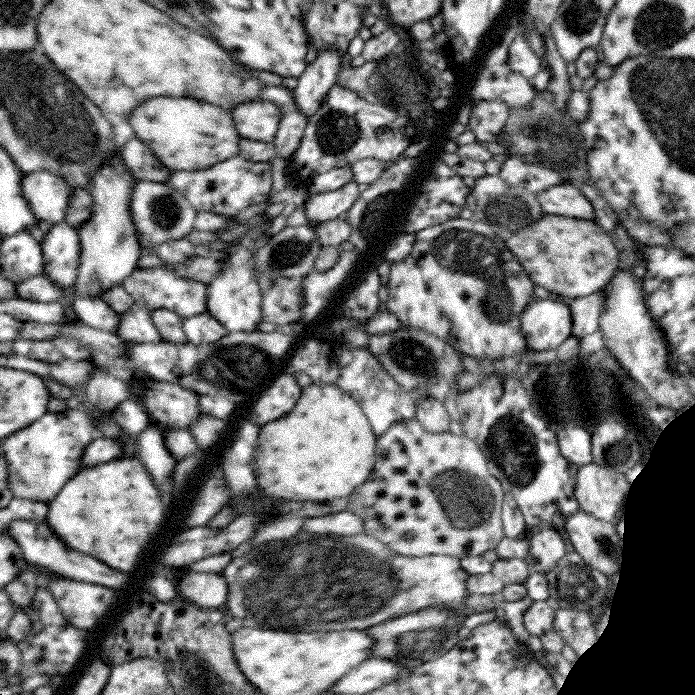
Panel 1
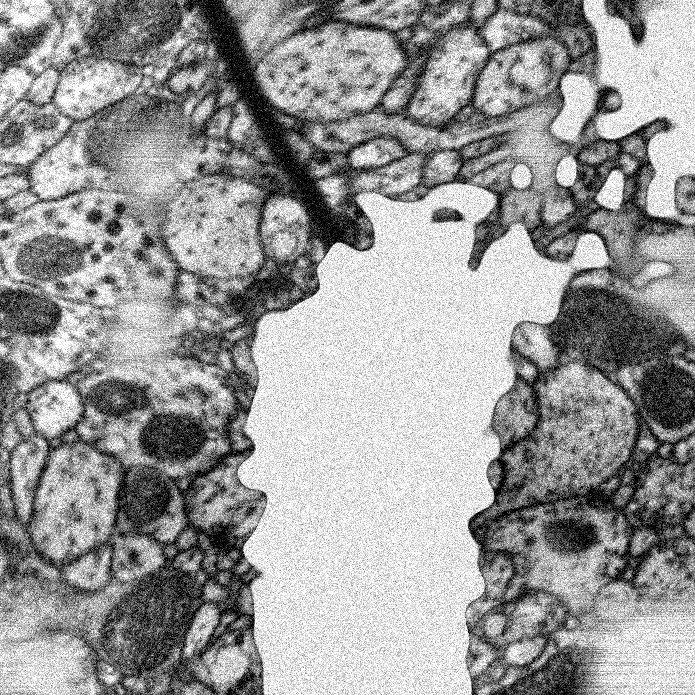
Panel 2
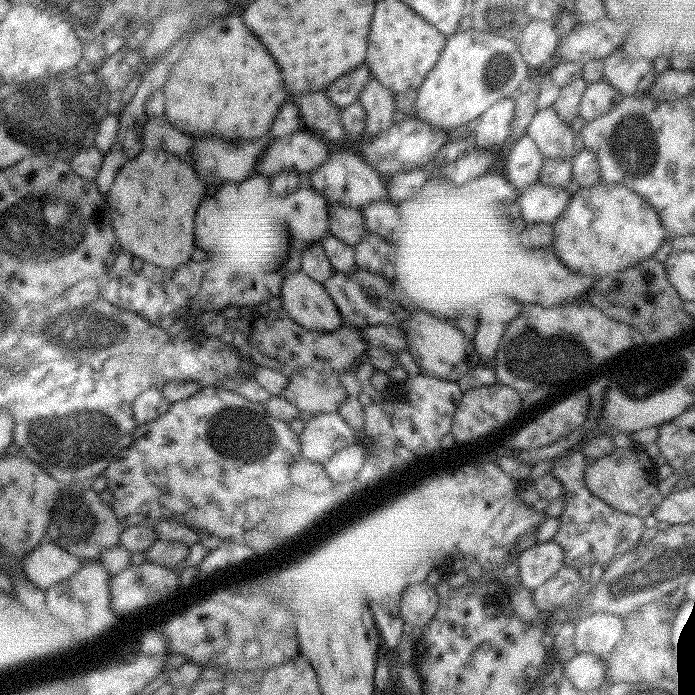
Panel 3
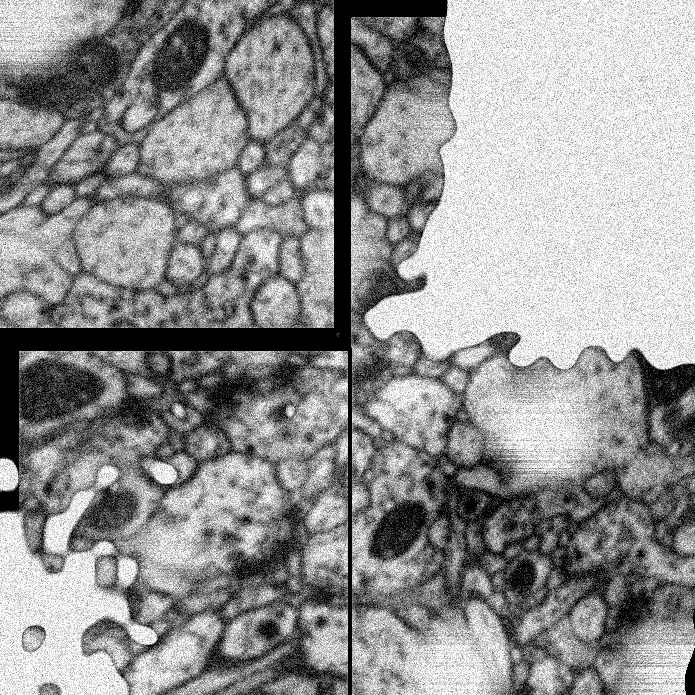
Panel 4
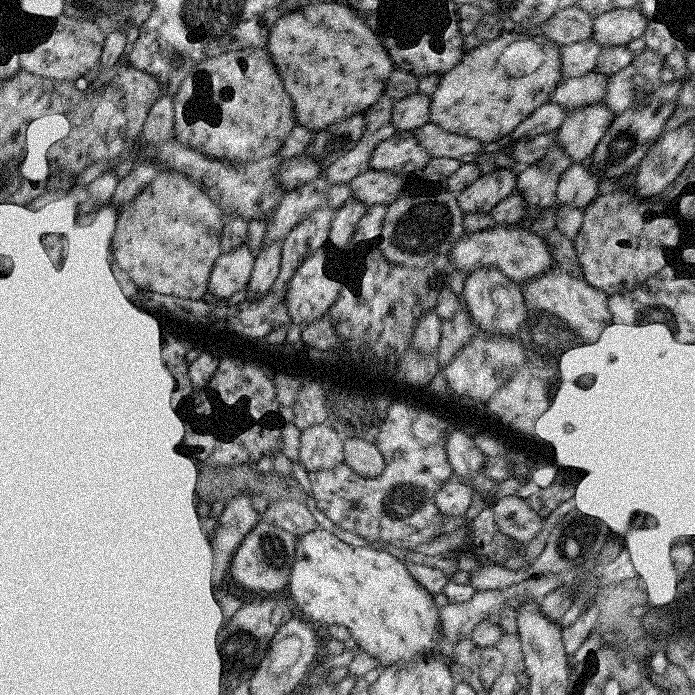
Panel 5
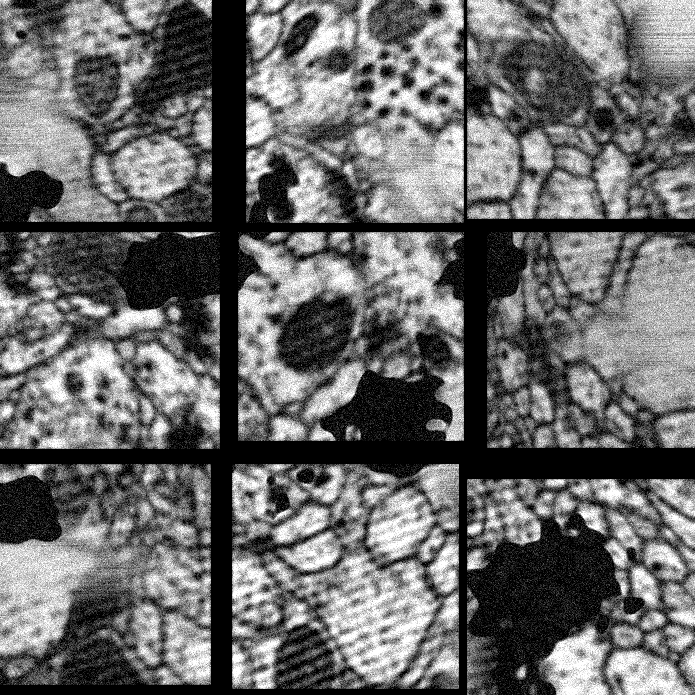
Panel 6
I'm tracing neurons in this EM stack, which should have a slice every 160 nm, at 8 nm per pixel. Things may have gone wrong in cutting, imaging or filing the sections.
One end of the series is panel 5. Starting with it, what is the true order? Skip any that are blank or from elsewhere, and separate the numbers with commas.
5, 4, 3, 1, 2, 6

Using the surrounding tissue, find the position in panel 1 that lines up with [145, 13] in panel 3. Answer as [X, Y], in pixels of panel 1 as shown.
[173, 611]

